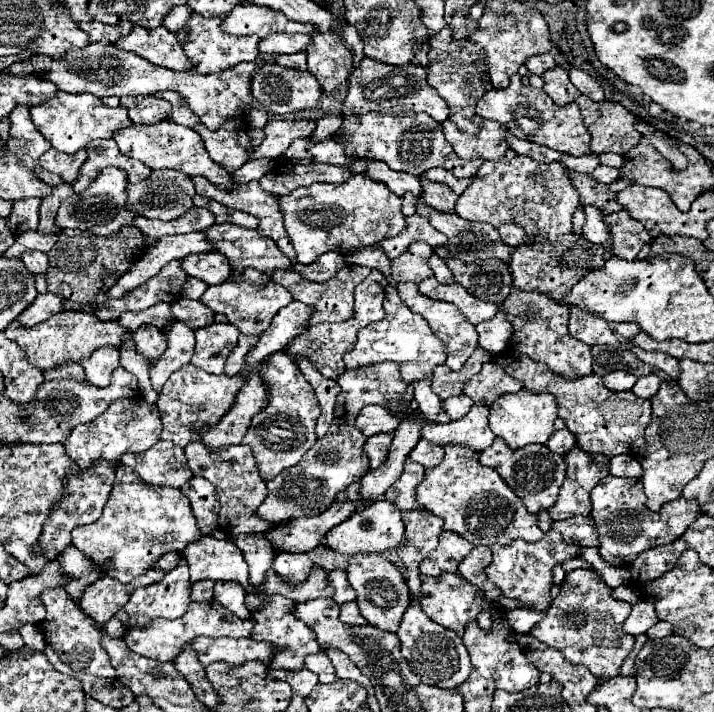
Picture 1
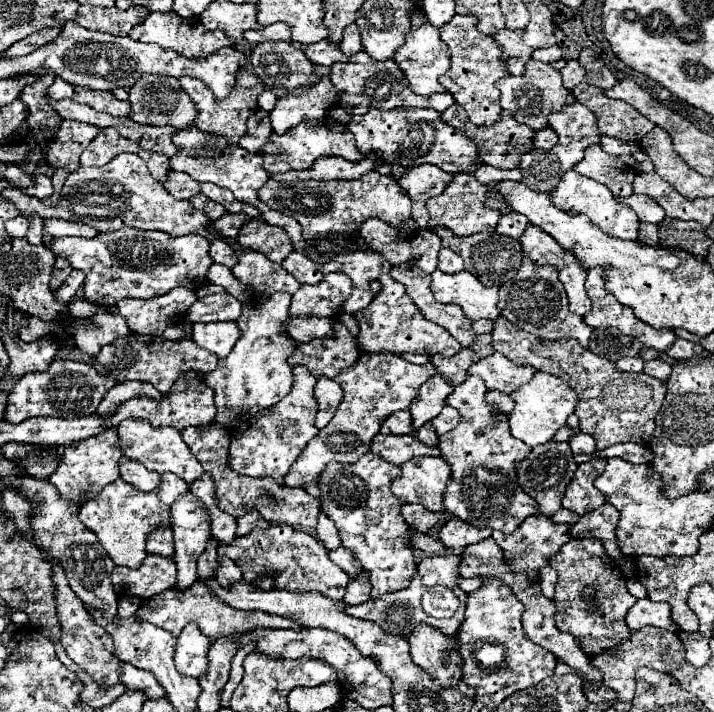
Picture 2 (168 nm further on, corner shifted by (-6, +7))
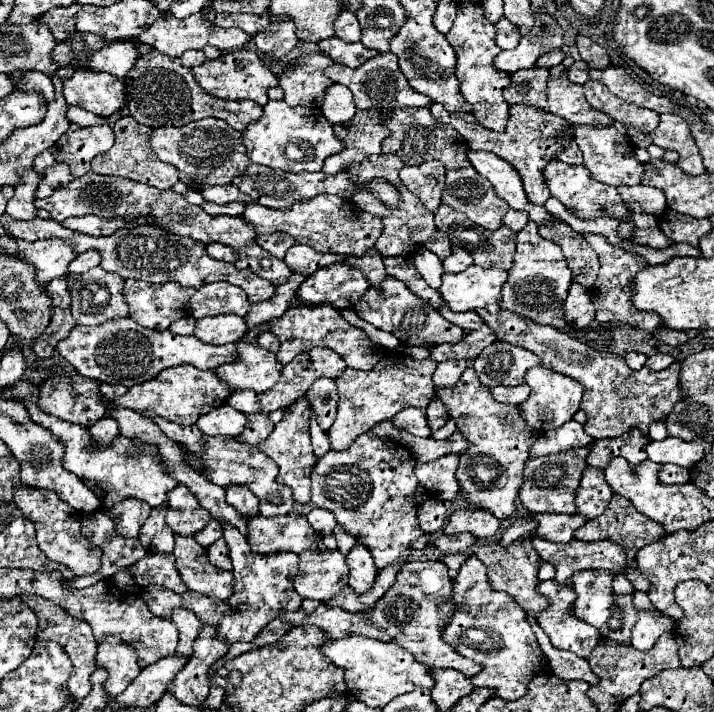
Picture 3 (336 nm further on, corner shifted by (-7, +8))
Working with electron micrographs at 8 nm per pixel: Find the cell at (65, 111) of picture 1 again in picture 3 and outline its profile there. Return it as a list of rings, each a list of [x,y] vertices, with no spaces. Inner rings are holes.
[[[74,72],[72,78],[62,80],[62,92],[68,104],[80,106],[98,116],[110,116],[124,106],[124,84],[106,72]]]

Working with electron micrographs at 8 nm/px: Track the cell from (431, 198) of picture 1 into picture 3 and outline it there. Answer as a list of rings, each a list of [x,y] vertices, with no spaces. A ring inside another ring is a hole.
[[[424,162],[420,166],[402,166],[400,180],[402,184],[422,200],[428,212],[436,212],[440,206],[440,196],[444,190],[444,164]]]

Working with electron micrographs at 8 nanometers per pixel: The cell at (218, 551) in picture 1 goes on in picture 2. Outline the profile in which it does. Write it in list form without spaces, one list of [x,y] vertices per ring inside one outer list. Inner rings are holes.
[[[271,525],[269,529],[253,529],[251,533],[237,537],[235,543],[217,547],[219,555],[227,555],[231,561],[235,561],[237,567],[243,569],[245,581],[255,581],[267,571],[275,571],[275,587],[285,591],[317,591],[329,599],[341,599],[345,593],[345,587],[349,583],[347,573],[339,569],[331,559],[329,551],[319,543],[317,537],[311,533],[293,529],[289,525]]]

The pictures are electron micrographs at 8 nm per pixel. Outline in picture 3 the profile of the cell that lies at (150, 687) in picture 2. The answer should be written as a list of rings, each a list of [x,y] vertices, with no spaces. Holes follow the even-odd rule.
[[[104,640],[104,644],[98,644],[96,662],[96,666],[108,670],[106,688],[110,696],[124,692],[124,688],[128,688],[128,684],[140,674],[136,652],[132,652],[126,644],[116,644],[116,640]]]

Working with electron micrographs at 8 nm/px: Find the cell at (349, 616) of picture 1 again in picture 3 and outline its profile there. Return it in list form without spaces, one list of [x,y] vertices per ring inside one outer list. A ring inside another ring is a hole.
[[[356,544],[356,548],[352,548],[352,554],[348,554],[346,562],[350,568],[350,578],[348,578],[350,588],[358,594],[368,592],[378,574],[372,564],[372,556],[368,556],[368,550],[360,548],[360,544]]]

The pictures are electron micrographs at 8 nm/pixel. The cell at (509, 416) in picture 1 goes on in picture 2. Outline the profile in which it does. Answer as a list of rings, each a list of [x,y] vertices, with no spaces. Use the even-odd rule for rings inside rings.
[[[537,371],[527,385],[521,385],[519,389],[515,389],[515,393],[511,397],[515,399],[515,409],[509,415],[511,435],[521,439],[529,447],[551,441],[555,431],[565,425],[567,417],[577,407],[575,389],[571,389],[567,385],[567,381],[563,381],[555,375],[549,375],[549,373],[541,373],[541,371]]]

